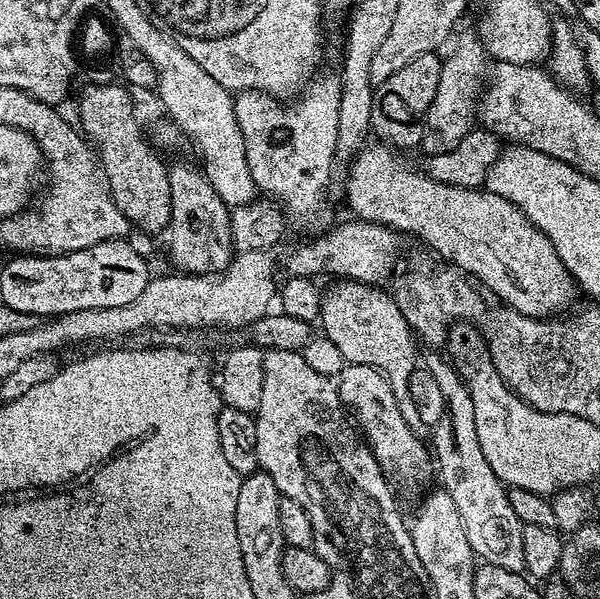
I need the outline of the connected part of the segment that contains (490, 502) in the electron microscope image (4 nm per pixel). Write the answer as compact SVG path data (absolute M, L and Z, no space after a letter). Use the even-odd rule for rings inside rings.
M432 350L429 352L432 353L425 360L423 357L422 364L423 367L424 364L428 367L428 372L432 375L432 380L436 383L437 390L445 396L444 404L448 407L448 420L452 423L448 428L448 432L444 432L441 436L436 436L433 440L430 440L431 447L434 449L434 468L438 473L438 480L440 476L439 487L446 494L450 494L450 498L454 498L454 507L458 509L458 514L462 517L462 526L466 530L466 538L470 542L473 553L483 563L502 566L502 570L523 573L522 530L525 524L521 520L512 518L514 517L514 506L510 506L508 488L497 478L494 470L490 470L490 462L486 462L486 457L482 454L482 446L478 446L478 429L474 427L474 402L470 402L468 387L464 385L463 380L461 380L460 375L457 374L451 363L443 355L440 357L436 353L439 351ZM500 515L506 516L508 520L496 520Z

